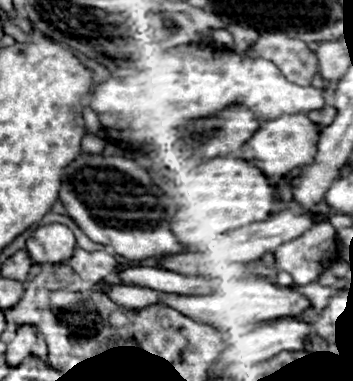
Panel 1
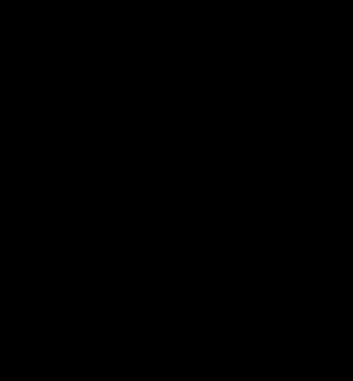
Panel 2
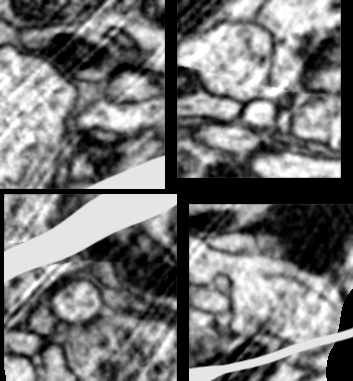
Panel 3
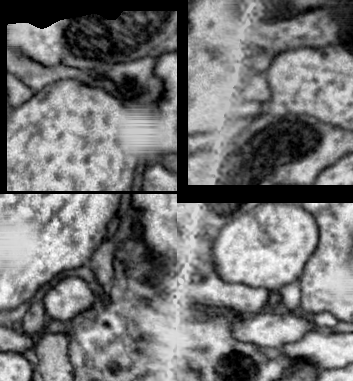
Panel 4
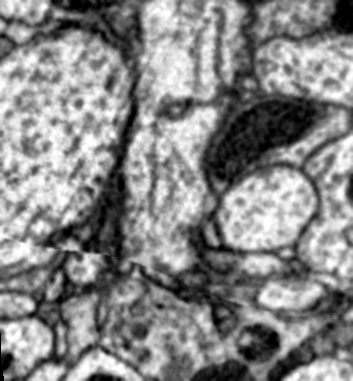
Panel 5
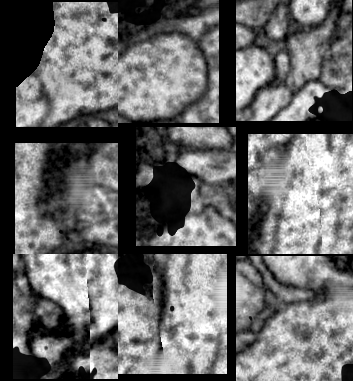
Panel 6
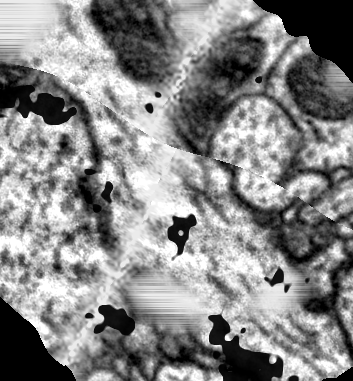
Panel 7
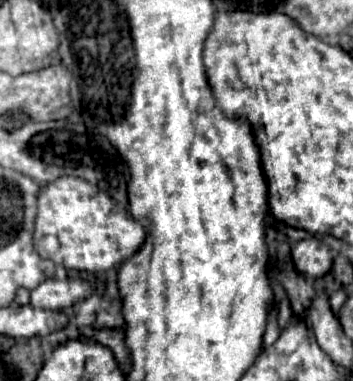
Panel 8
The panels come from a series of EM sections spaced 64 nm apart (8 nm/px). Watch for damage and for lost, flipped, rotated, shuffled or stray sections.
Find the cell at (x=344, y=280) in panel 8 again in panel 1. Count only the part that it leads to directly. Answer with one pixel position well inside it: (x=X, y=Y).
(x=17, y=266)

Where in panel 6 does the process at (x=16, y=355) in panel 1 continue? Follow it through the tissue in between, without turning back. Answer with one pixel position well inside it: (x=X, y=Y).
(x=306, y=49)

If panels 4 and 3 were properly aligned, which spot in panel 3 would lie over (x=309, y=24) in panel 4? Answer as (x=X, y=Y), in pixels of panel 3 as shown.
(x=266, y=230)

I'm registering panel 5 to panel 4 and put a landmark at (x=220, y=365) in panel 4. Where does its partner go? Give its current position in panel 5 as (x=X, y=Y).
(x=242, y=338)

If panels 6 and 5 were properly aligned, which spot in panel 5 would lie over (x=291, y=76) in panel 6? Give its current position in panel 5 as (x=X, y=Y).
(x=71, y=339)

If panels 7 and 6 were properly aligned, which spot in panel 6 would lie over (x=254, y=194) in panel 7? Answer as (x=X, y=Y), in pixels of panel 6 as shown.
(x=119, y=91)

